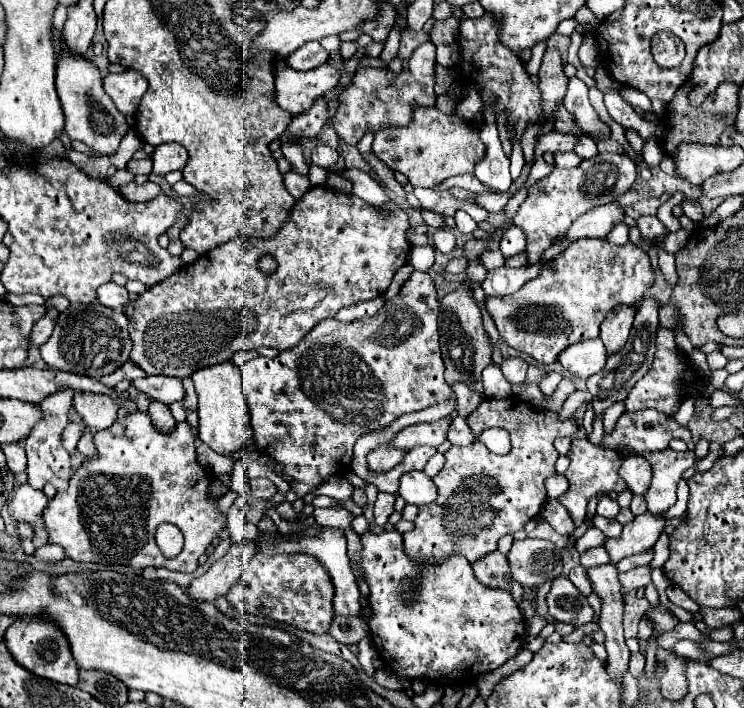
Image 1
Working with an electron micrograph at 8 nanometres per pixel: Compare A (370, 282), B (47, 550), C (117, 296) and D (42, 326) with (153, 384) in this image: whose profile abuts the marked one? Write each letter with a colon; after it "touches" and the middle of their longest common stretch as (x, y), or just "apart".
A: touches (165, 375)
B: apart
C: apart
D: apart

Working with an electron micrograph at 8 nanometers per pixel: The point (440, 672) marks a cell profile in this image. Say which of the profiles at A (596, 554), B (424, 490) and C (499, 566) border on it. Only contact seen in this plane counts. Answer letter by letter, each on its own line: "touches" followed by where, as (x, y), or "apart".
A: apart
B: apart
C: touches (492, 587)

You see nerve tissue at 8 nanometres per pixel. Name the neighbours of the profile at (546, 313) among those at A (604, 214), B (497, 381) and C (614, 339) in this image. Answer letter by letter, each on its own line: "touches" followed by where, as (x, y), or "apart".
A: touches (587, 237)
B: apart
C: touches (610, 311)

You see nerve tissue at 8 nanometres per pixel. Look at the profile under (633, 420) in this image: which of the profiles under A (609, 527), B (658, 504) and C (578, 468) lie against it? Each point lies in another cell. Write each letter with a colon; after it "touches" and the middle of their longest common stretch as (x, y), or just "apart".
A: apart
B: touches (656, 450)
C: touches (610, 449)

